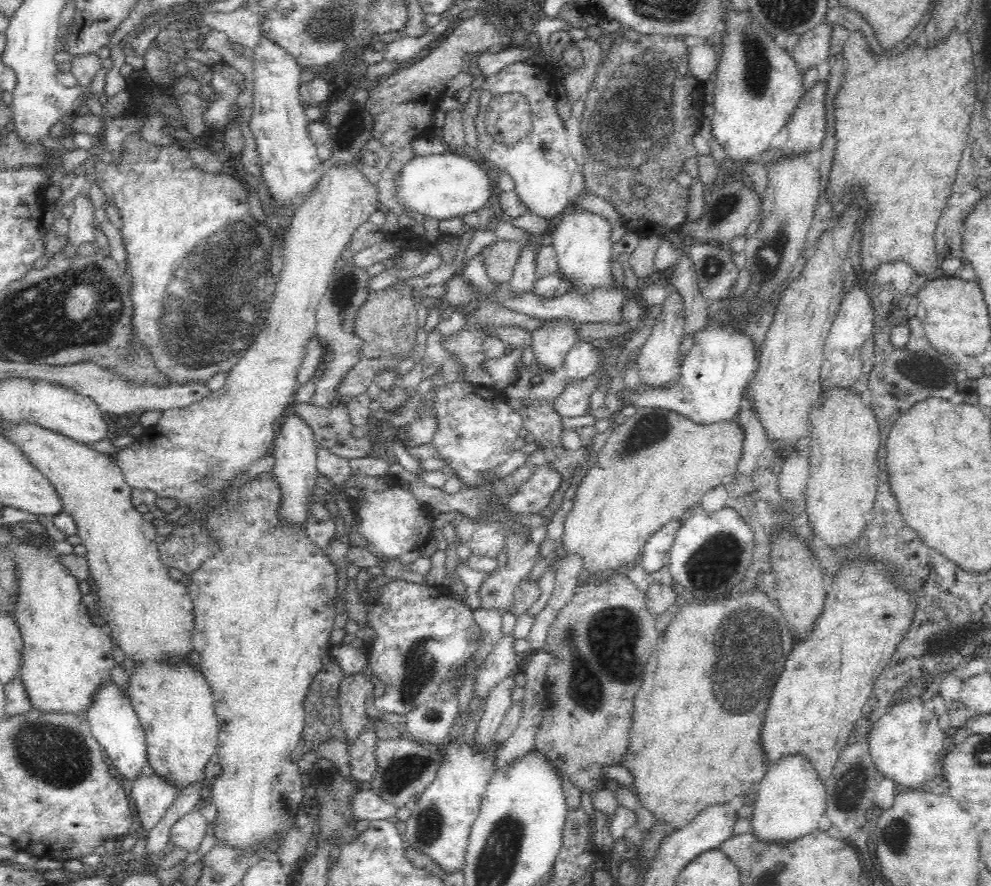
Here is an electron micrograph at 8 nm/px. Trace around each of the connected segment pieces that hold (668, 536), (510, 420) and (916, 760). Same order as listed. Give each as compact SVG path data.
M672 518L646 539L638 556L638 564L646 573L651 575L664 566L664 558L668 555L679 524L680 519Z
M467 382L457 383L451 385L450 387L444 387L444 385L438 386L438 388L436 388L436 413L438 413L438 430L436 430L436 434L434 434L434 438L432 438L432 441L434 441L434 443L436 443L436 447L438 447L438 456L440 456L442 460L446 460L447 462L447 467L444 468L444 470L447 471L449 474L455 474L456 476L458 476L458 478L461 478L462 485L473 485L476 481L493 481L494 479L496 479L496 477L493 477L491 480L488 477L485 478L484 475L482 475L482 472L486 472L486 470L490 470L491 468L496 468L496 466L504 463L509 458L509 456L513 452L511 444L516 440L516 438L518 437L518 432L523 426L522 415L514 411L513 408L510 408L510 405L504 400L502 390L498 390L493 386L474 386Z
M920 690L918 696L906 698L906 700L898 700L894 702L890 708L874 723L867 736L867 742L870 747L870 756L878 770L884 773L884 776L891 778L897 788L916 788L933 780L938 771L938 755L944 754L944 740L947 739L948 733L938 726L938 715L928 706L926 706L927 697L920 698Z

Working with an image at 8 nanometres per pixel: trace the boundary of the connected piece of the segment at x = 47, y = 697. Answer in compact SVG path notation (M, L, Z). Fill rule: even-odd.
M30 530L26 536L20 536L20 538L14 537L14 539L10 542L10 545L10 560L12 565L14 565L14 571L16 571L16 585L18 585L15 618L23 639L22 666L20 667L19 675L24 683L24 686L26 687L26 691L28 691L32 708L40 708L41 710L45 710L45 712L73 712L73 714L76 714L76 712L79 714L80 712L86 713L88 706L90 706L90 699L95 691L95 688L99 685L99 682L102 679L105 679L111 674L112 667L114 666L114 656L112 656L114 645L108 636L105 626L98 626L98 624L94 624L92 614L88 612L86 604L82 603L82 596L84 596L84 594L82 594L82 590L78 588L81 582L72 572L70 572L69 566L62 561L64 560L64 557L62 557L63 555L56 550L54 540L52 540L51 537L48 538L48 535L46 536L44 532L32 532L32 530Z

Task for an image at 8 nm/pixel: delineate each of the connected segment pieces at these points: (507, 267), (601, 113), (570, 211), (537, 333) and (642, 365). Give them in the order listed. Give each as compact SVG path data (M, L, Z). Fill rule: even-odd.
M500 239L493 246L482 250L486 257L486 271L493 283L508 283L512 278L522 243Z
M662 33L644 34L644 38L640 40L629 40L626 36L616 38L610 44L610 50L603 55L601 64L597 70L596 76L592 81L590 89L588 89L587 96L584 98L585 109L581 117L580 131L582 144L584 146L584 164L581 168L585 179L585 191L591 192L601 198L608 199L609 202L616 208L618 214L622 217L624 226L628 227L630 231L637 233L640 237L647 234L658 233L663 235L667 231L672 231L676 227L682 225L686 221L686 205L689 199L689 188L682 187L677 181L676 176L682 172L684 163L690 158L697 157L696 148L692 143L692 137L701 131L701 124L703 122L704 107L707 105L703 96L704 82L697 79L689 69L688 62L688 45L686 45L687 36L684 33ZM632 181L653 181L648 187L648 198L646 200L636 200L629 191L629 184Z
M571 203L556 216L549 230L558 257L557 270L562 271L574 283L572 289L583 291L592 285L614 283L610 267L612 224L606 216Z
M550 317L531 330L535 360L562 373L566 353L580 339L580 326L572 317Z
M670 286L664 302L660 304L660 314L656 316L650 335L637 357L640 382L648 383L648 385L663 385L677 377L681 365L678 359L678 352L680 352L680 344L682 342L681 332L684 317L685 306L682 300L682 293Z

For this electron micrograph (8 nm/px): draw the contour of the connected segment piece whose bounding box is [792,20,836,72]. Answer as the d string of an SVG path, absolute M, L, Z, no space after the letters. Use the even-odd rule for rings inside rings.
M824 20L799 35L792 57L802 72L809 66L820 64L824 59L828 60L830 40L835 31L835 24Z

